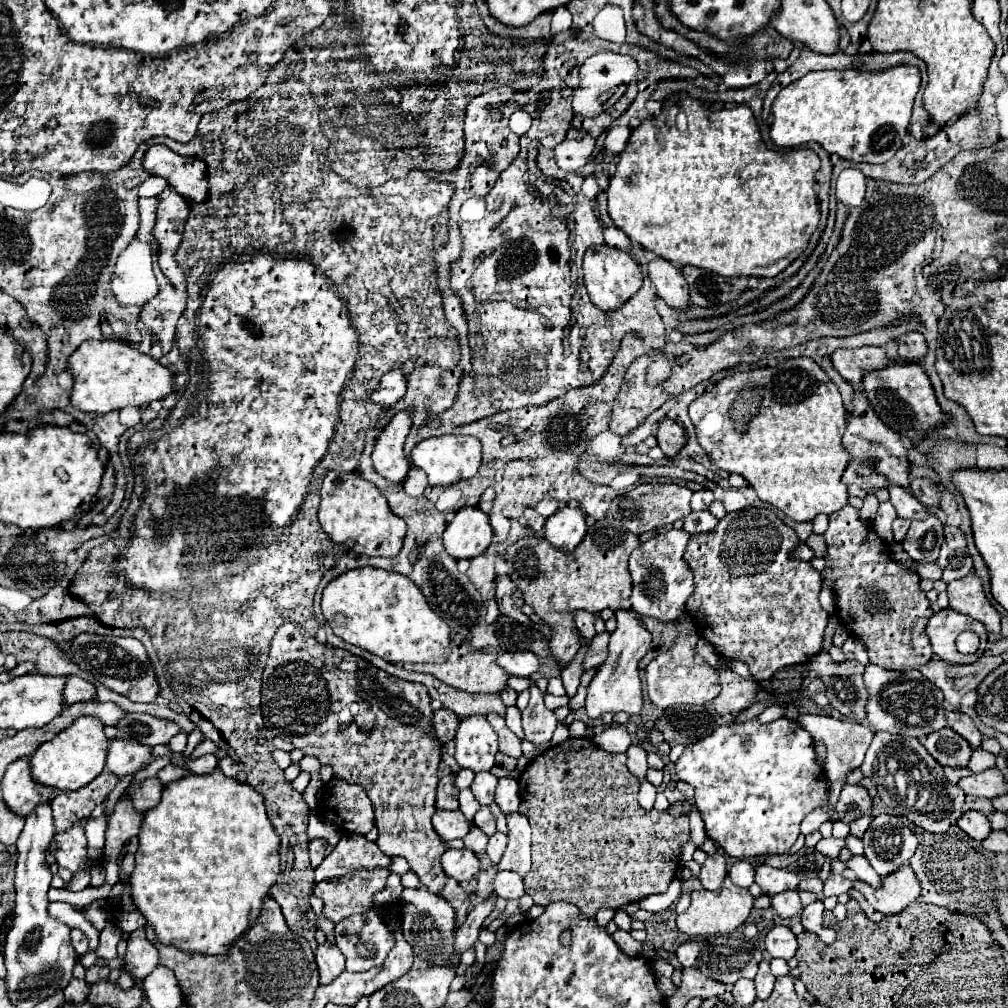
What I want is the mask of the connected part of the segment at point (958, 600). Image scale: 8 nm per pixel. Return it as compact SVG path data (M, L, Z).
M974 572L962 580L950 582L948 598L950 598L952 610L972 616L974 620L980 620L988 632L1000 634L1000 614L988 602L982 590L982 580Z

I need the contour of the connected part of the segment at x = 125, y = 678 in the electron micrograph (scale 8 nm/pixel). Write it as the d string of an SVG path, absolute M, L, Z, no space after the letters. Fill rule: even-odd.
M78 634L62 648L62 654L68 656L80 670L98 676L98 682L108 686L110 690L128 696L136 702L154 702L158 694L158 682L144 646L136 638L116 638L116 636L100 636L100 634Z

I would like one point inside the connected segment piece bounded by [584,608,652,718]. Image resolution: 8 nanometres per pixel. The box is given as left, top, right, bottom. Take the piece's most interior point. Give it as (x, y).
(616, 687)

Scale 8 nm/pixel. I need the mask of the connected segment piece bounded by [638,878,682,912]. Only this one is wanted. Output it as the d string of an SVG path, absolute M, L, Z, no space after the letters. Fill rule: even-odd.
M676 878L676 880L668 886L668 890L666 890L664 894L648 896L648 898L640 900L638 906L640 906L642 910L648 910L648 912L662 912L662 910L668 910L668 908L680 898L680 894L682 894L682 882Z

